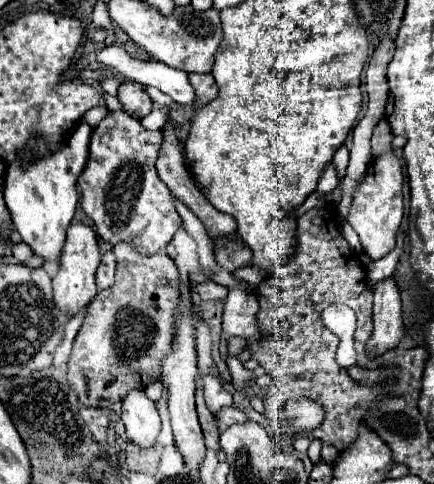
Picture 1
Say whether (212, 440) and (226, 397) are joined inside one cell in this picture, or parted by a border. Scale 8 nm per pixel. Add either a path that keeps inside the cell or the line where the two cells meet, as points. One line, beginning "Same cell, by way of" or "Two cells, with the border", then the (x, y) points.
Two cells, with the border (200, 381), (202, 382), (206, 406), (217, 417)

